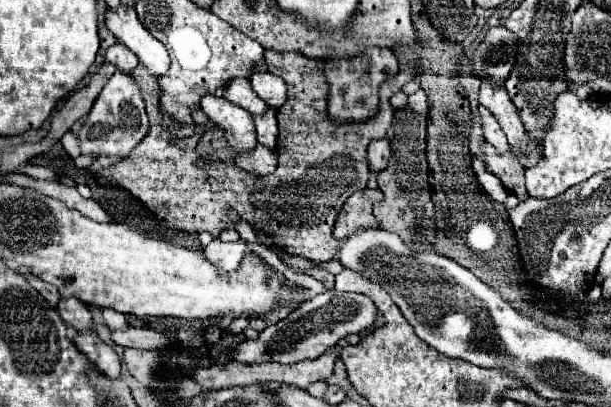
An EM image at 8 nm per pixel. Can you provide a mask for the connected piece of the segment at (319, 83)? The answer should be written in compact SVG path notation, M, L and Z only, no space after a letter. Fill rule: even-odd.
M265 50L265 60L269 72L283 78L288 90L287 102L277 110L279 166L273 174L253 176L243 172L225 152L223 162L205 162L195 150L171 146L177 138L173 132L161 126L151 126L149 134L135 146L131 156L99 172L99 180L115 182L117 186L133 192L133 196L137 196L165 228L185 232L207 230L211 234L219 234L223 228L231 226L227 208L235 208L253 228L265 230L265 234L273 238L275 246L289 248L289 254L297 254L313 262L327 262L337 254L333 226L339 210L351 194L367 188L367 146L371 140L385 138L385 132L393 122L393 106L389 98L393 92L401 90L401 86L407 84L417 70L403 68L395 78L381 86L379 112L373 118L365 122L335 124L327 114L329 84L323 74L321 60L305 58L297 52L277 50Z

